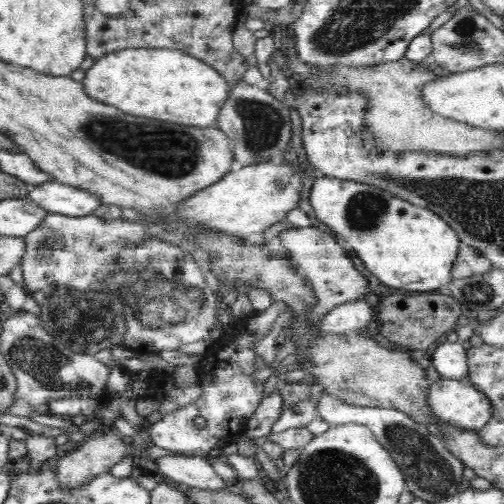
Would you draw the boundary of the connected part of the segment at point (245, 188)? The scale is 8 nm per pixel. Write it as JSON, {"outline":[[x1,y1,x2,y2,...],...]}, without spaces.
{"outline":[[271,160,260,161,256,166,244,166,238,171,228,171,222,179,211,187,205,188,204,192,196,192,195,195,183,200,178,212,180,217,188,225,204,224,204,228,216,228,216,232,232,232,232,236,240,239,248,239,250,236,257,237,274,225,282,222,288,214,288,210,296,209,300,200,300,186,302,186,302,168,290,166,290,163,280,163]]}

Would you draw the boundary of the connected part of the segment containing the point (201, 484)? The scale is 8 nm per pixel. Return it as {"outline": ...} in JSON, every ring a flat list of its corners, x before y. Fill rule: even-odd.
{"outline":[[166,455,154,460,160,474,176,482,205,490,236,489,220,477,205,456]]}

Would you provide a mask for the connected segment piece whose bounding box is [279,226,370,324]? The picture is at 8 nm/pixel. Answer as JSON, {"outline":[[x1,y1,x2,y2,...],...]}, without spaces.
{"outline":[[314,227,290,228,280,232,280,241,300,275,304,276,309,284,314,287,315,295,318,296,316,306,311,314,311,323,318,324,320,316,330,312,334,306,363,298,370,290,370,279,358,272,354,266,354,257,348,250,339,246,339,238,333,234,320,232]]}

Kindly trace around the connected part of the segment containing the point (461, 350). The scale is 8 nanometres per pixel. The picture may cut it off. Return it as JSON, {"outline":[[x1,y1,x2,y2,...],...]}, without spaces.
{"outline":[[444,342,431,356,433,368,441,378,466,379,468,372,468,352,460,342]]}

